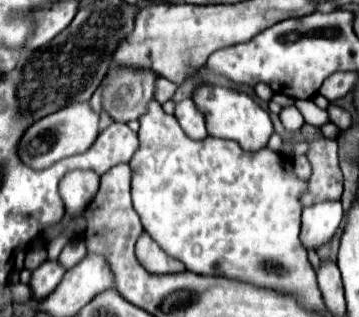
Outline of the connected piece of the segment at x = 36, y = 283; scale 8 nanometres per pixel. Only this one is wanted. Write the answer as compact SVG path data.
M57 259L41 263L41 267L37 267L33 271L33 277L31 277L31 283L29 283L33 297L35 299L47 297L61 283L63 275L65 275L65 267Z

